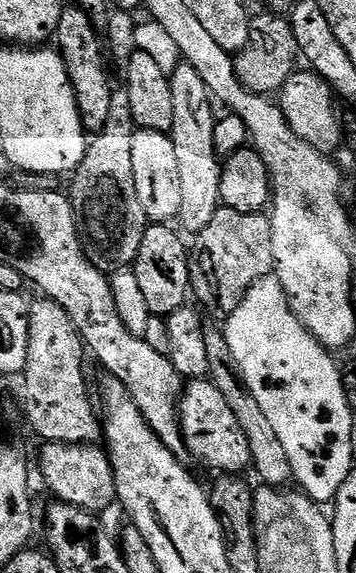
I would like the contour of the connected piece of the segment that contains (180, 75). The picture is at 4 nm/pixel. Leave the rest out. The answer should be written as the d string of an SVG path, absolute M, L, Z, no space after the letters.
M187 63L179 64L170 73L173 118L169 132L172 143L176 147L176 159L180 162L180 187L184 194L180 198L180 211L177 220L182 221L183 226L181 225L181 228L183 230L194 229L193 231L200 231L204 227L208 227L208 223L212 223L212 215L216 215L216 211L222 205L222 196L220 195L222 161L216 149L216 143L213 142L213 131L216 122L214 108L216 108L216 105L210 96L210 89L204 83L204 79L200 79L200 71L196 71L196 67L192 67Z

